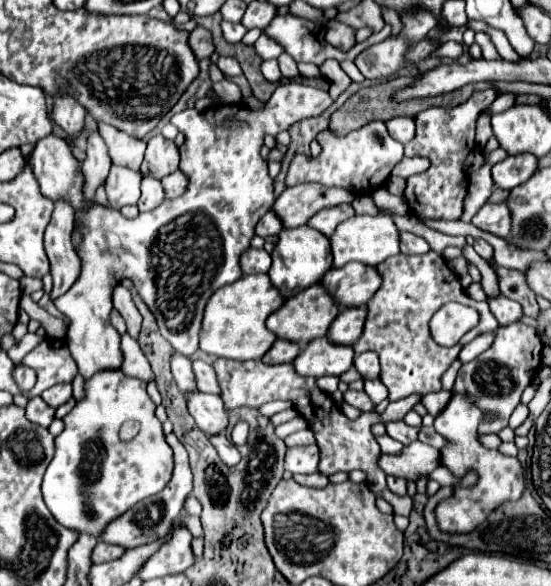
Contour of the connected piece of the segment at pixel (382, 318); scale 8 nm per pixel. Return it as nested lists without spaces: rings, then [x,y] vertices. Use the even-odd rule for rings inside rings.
[[[427,252],[423,256],[403,256],[397,254],[387,258],[377,266],[383,282],[379,290],[367,302],[367,320],[361,338],[353,344],[355,354],[361,352],[377,352],[381,360],[381,382],[389,388],[389,400],[401,400],[411,394],[425,396],[429,392],[441,390],[441,376],[457,360],[459,350],[477,338],[479,334],[493,332],[499,328],[497,320],[493,318],[487,302],[475,302],[465,296],[457,274],[447,266],[445,258],[437,252]],[[447,302],[461,302],[465,306],[473,306],[481,310],[481,332],[465,334],[461,342],[453,348],[445,348],[433,342],[429,336],[429,320]]]

